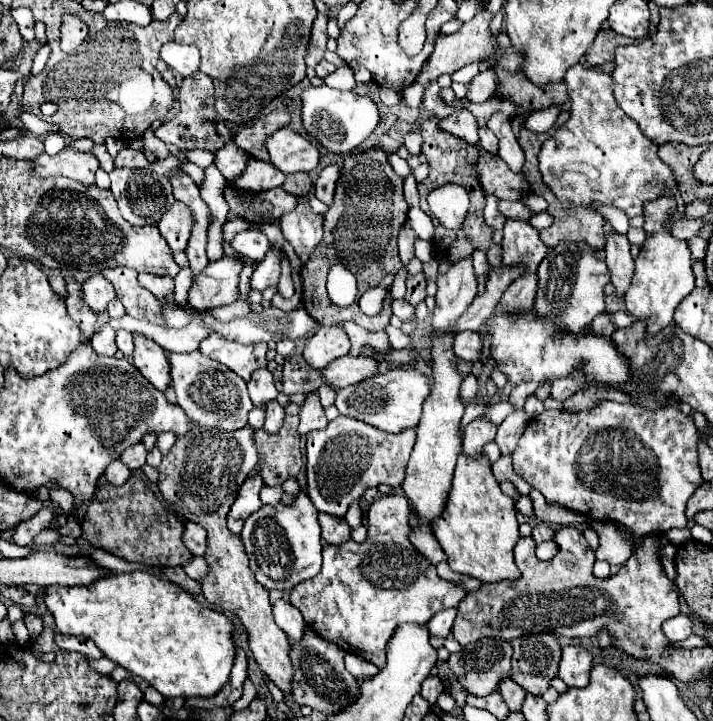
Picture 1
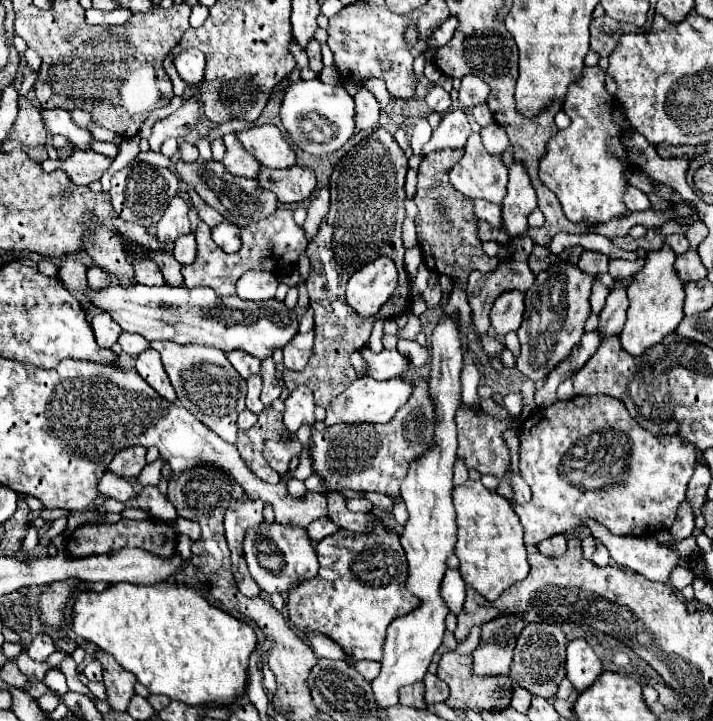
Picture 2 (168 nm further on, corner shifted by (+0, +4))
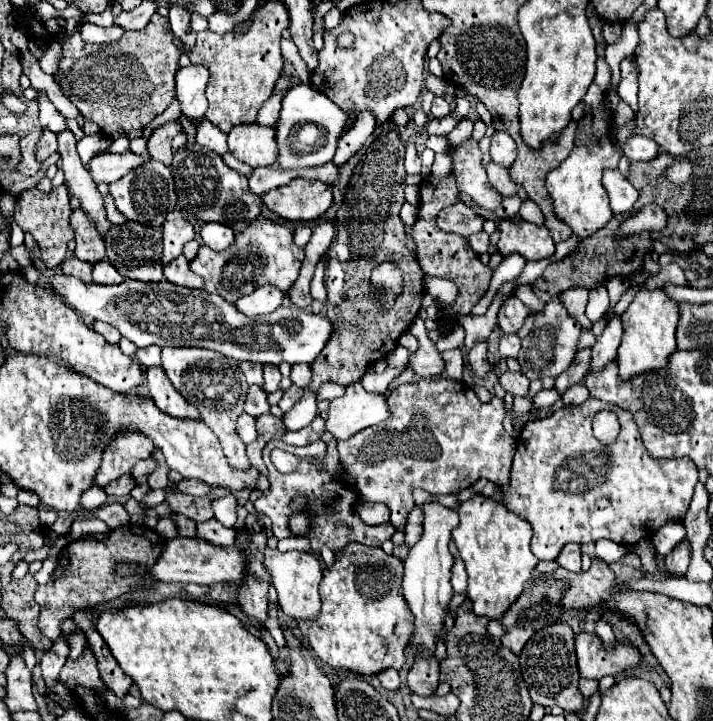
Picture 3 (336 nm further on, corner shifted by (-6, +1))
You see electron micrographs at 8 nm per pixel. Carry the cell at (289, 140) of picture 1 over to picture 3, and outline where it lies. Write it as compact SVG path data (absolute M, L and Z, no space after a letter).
M239 124L229 132L229 152L233 152L241 162L251 168L277 164L279 148L275 140L275 130L259 124Z

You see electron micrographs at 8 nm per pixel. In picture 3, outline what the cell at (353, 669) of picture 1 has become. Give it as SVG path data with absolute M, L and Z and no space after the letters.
M393 668L393 670L381 670L379 674L377 674L377 680L381 682L381 686L383 688L387 688L387 690L397 690L399 688L399 674L397 674L397 670Z

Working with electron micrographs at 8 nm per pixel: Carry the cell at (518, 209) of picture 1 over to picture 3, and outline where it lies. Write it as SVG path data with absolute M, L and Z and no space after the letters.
M463 202L449 206L449 208L443 208L437 216L439 228L443 228L445 232L461 234L461 236L471 236L471 234L481 232L483 224L485 224L485 218Z

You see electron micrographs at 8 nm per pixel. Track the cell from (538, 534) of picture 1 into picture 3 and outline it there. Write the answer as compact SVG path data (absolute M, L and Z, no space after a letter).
M565 544L561 554L557 556L557 564L561 568L567 568L571 572L579 572L581 570L581 546L577 544Z

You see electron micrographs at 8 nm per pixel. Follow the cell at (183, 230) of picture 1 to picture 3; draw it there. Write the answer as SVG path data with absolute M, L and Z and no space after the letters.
M181 210L169 212L167 220L163 222L163 264L177 258L185 242L195 238L193 224L181 214Z

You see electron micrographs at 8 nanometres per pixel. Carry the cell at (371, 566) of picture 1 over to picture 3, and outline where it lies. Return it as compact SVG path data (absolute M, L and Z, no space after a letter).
M347 544L339 550L335 562L323 568L319 616L299 622L299 630L309 640L313 652L333 668L341 666L367 676L385 668L401 670L411 632L411 616L401 592L401 580L403 562L381 548Z

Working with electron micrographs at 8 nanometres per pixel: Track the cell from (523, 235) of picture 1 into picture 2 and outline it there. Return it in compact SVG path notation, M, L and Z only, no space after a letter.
M523 235L523 237L519 237L519 239L515 239L515 241L511 243L515 255L513 255L513 259L511 259L509 263L501 263L501 265L499 265L495 271L491 271L491 273L473 271L473 273L469 275L469 281L467 281L467 301L469 301L469 307L471 307L471 317L473 317L473 325L475 325L477 335L483 335L483 333L489 331L489 327L491 327L489 311L491 311L495 299L497 299L501 293L513 291L513 289L525 293L525 291L535 283L535 275L531 273L531 269L529 269L529 265L527 265L529 255L531 255L531 251L533 251L533 245L535 245L535 243L531 241L531 237Z

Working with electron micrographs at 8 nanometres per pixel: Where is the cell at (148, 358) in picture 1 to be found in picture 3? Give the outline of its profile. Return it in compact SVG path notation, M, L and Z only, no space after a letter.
M149 366L145 370L145 376L147 376L149 394L161 412L175 418L199 418L197 408L193 408L193 404L189 404L173 388L173 384L169 384L169 378L165 376L165 370L161 366Z

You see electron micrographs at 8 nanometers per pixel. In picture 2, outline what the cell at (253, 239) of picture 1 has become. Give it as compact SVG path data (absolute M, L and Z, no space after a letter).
M219 223L217 227L211 229L213 241L225 251L225 253L235 253L241 247L241 237L239 237L239 227L229 225L229 223Z

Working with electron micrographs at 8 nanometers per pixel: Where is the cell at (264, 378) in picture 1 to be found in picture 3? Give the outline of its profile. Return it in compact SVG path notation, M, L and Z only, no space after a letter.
M251 386L249 394L247 394L247 402L245 402L245 412L251 416L261 416L269 412L269 402L267 402L267 394L263 392L263 388L259 386Z

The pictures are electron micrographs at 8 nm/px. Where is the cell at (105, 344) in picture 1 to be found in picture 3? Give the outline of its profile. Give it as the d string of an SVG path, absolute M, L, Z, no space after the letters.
M95 322L95 326L93 326L107 342L111 342L111 344L119 344L119 340L121 340L121 334L119 334L119 330L117 328L113 328L111 324L105 324L105 322Z

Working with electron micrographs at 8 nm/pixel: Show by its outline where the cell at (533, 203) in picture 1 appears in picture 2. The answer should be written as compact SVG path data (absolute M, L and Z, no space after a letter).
M513 163L509 167L509 185L507 197L501 205L503 211L503 229L511 237L521 237L527 233L527 217L537 207L535 189L531 187L529 175L521 163Z

